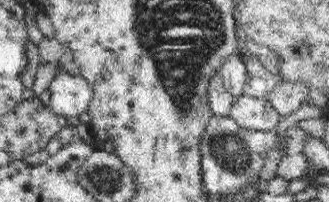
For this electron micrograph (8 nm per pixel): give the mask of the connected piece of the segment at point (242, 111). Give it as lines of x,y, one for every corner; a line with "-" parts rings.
246,94
237,98
228,116
243,129
254,131
272,130
281,118
265,97

